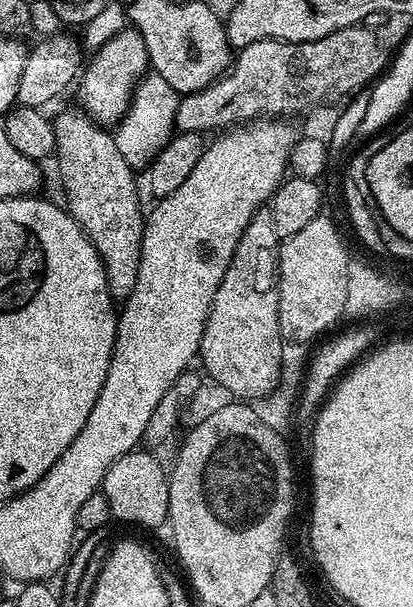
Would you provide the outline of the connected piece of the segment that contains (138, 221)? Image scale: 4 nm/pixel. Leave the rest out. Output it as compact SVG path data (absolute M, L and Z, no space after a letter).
M79 107L68 108L51 117L56 150L54 161L60 171L66 207L78 226L90 238L107 271L108 289L113 299L127 299L137 281L144 237L145 209L140 209L133 165L118 150L115 135Z

